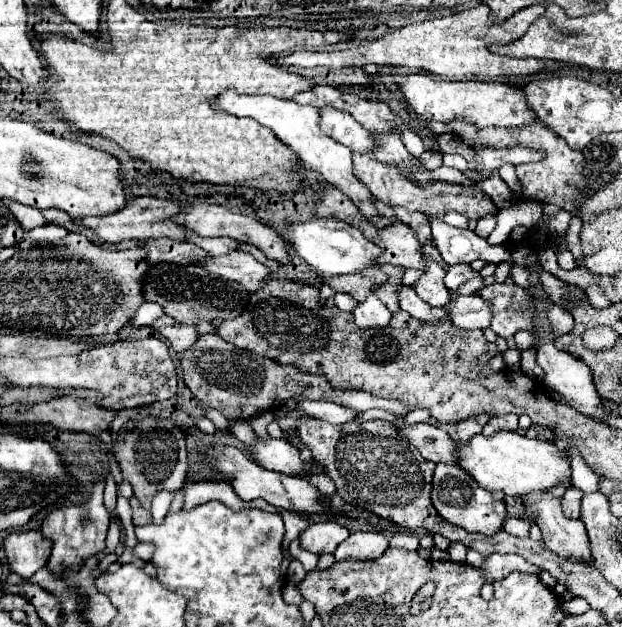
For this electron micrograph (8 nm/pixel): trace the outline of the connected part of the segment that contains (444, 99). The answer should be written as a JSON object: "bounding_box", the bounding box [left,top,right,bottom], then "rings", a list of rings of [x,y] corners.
{"bounding_box":[401,74,537,128],"rings":[[[411,74],[405,76],[401,90],[417,114],[443,124],[451,120],[461,120],[477,128],[489,128],[489,126],[519,128],[537,122],[535,112],[527,106],[523,90],[499,82],[475,82],[475,80],[453,82],[453,80],[435,80],[429,74]]]}

